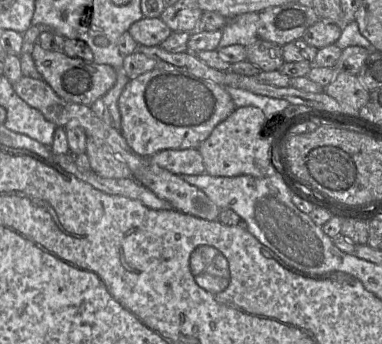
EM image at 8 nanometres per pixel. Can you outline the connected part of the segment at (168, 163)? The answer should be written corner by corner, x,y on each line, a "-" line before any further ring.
198,148
166,149
153,154
149,160
176,175
199,175
206,172

